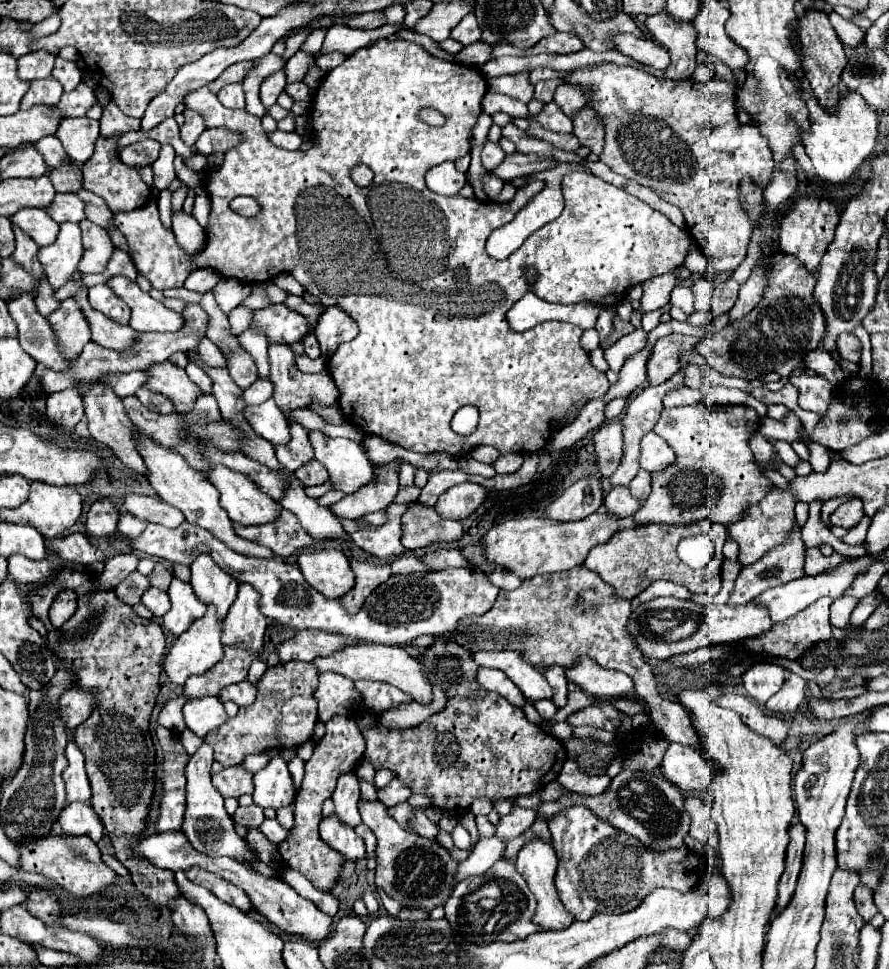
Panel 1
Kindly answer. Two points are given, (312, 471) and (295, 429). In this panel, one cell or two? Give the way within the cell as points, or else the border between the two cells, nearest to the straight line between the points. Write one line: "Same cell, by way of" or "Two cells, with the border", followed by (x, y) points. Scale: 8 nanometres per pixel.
Two cells, with the border (292, 473), (294, 471), (297, 471), (298, 467), (305, 465), (308, 461), (311, 461), (314, 458)

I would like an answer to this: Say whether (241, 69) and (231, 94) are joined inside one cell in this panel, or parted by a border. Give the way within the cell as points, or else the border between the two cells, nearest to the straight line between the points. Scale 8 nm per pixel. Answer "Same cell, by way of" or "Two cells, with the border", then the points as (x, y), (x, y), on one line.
Two cells, with the border (217, 94), (226, 85), (229, 85), (230, 83), (242, 84)

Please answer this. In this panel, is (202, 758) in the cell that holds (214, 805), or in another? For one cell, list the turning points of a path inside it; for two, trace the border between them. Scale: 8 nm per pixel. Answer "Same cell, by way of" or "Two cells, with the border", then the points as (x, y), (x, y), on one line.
Same cell, by way of (210, 792)

